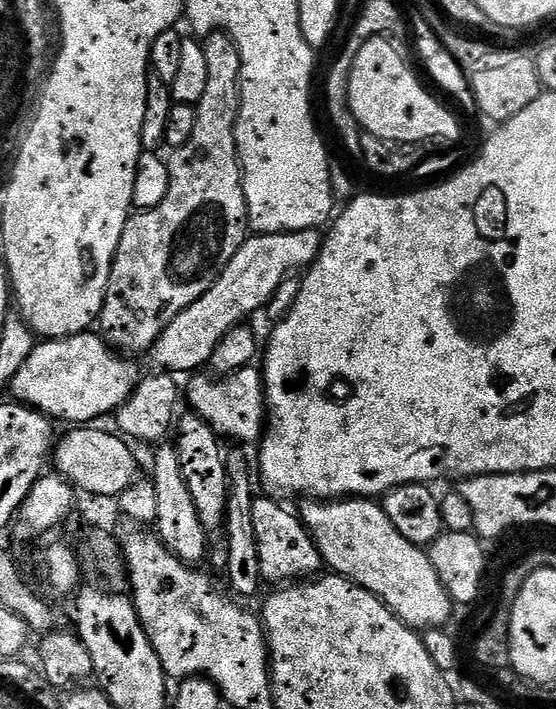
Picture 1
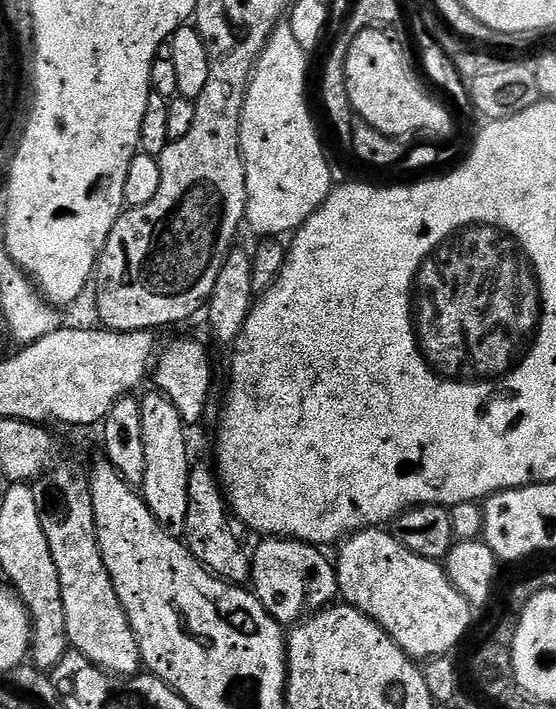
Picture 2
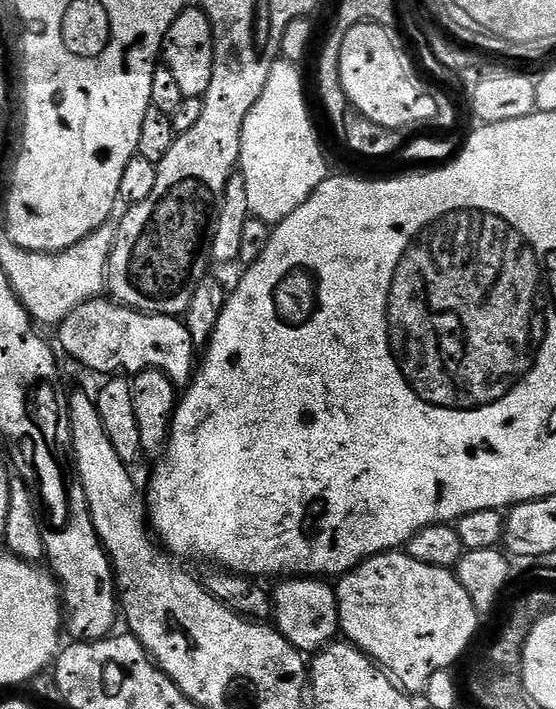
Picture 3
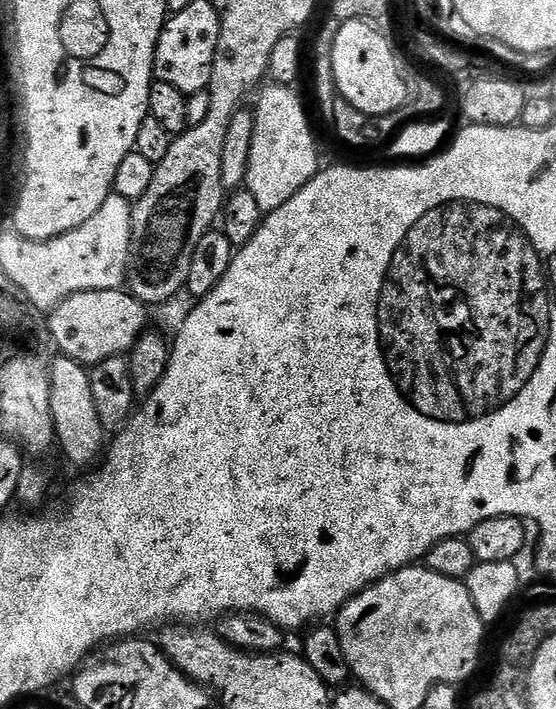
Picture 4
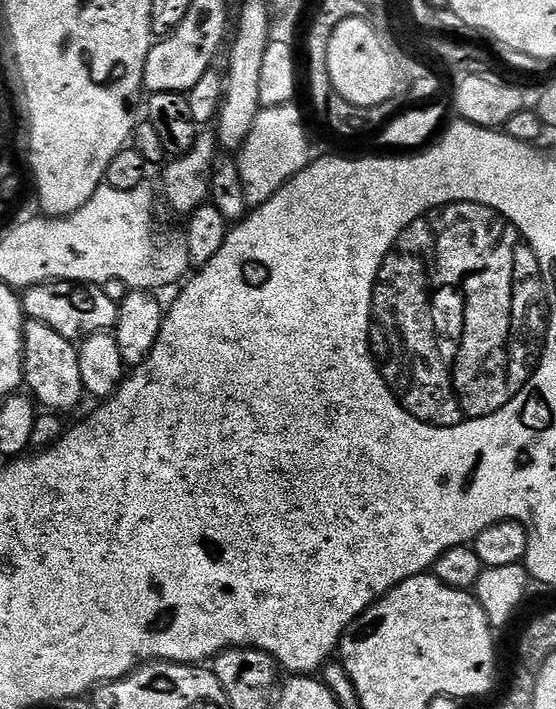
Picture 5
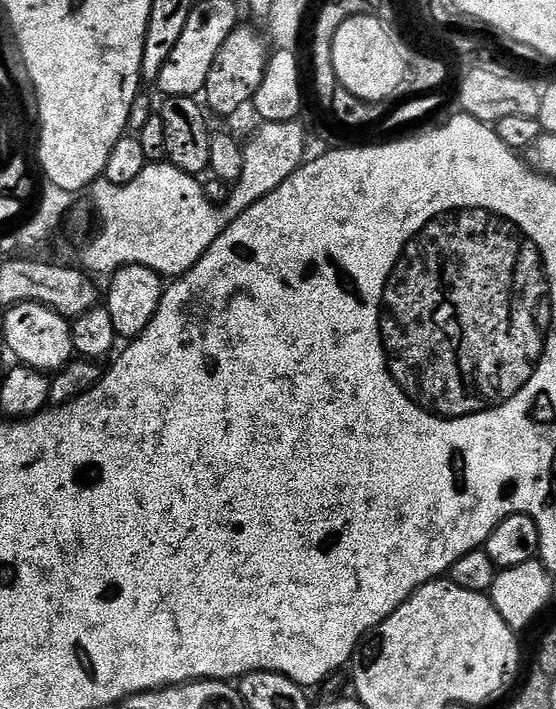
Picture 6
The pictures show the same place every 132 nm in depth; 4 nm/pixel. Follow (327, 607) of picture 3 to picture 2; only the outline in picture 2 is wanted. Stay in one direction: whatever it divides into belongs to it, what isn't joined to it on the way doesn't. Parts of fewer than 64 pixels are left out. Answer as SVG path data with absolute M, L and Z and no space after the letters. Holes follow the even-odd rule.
M264 538L252 557L251 591L266 606L266 610L281 626L295 626L323 612L337 599L340 587L336 565L328 560L327 551L315 544L287 538Z

